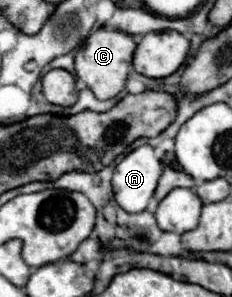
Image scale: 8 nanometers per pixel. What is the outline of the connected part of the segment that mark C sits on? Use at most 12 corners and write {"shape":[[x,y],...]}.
{"shape":[[94,30],[76,54],[76,76],[96,98],[114,98],[136,42]]}

